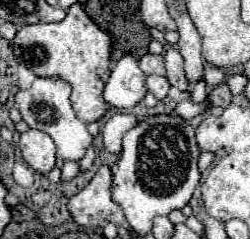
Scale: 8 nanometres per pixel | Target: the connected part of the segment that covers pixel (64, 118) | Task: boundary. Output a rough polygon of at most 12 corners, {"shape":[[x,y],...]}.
{"shape":[[36,78],[16,94],[22,120],[46,132],[60,160],[82,160],[92,136],[70,84]]}

